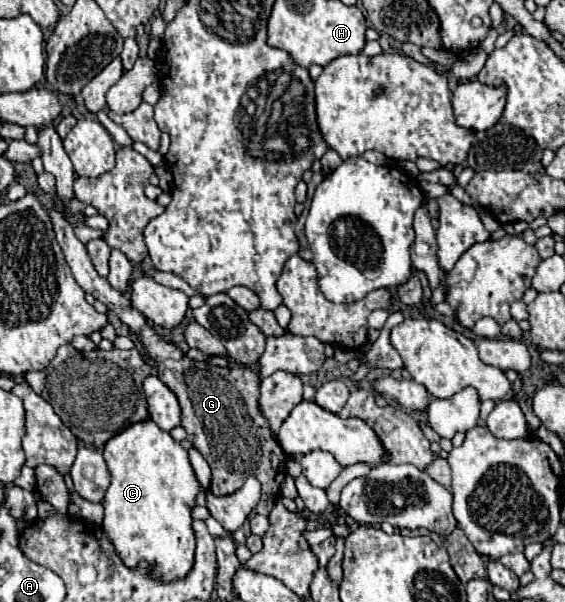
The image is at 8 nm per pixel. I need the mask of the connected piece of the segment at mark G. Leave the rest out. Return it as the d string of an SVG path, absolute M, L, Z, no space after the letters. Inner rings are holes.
M51 209L49 213L53 229L57 233L57 241L73 271L75 281L95 299L105 303L141 339L149 357L157 363L159 379L177 395L183 411L181 427L187 431L187 439L205 457L205 461L211 467L213 473L211 491L215 495L231 495L237 489L241 489L247 477L257 477L257 481L261 483L261 501L257 503L249 519L257 513L269 515L269 511L273 509L273 505L281 495L279 487L287 477L287 467L285 467L287 457L259 409L259 375L245 365L215 367L205 361L191 361L181 353L181 349L161 339L147 325L145 317L131 305L129 297L115 291L107 279L99 277L95 267L91 265L87 247L75 237L71 225L63 219L63 215L57 209Z

